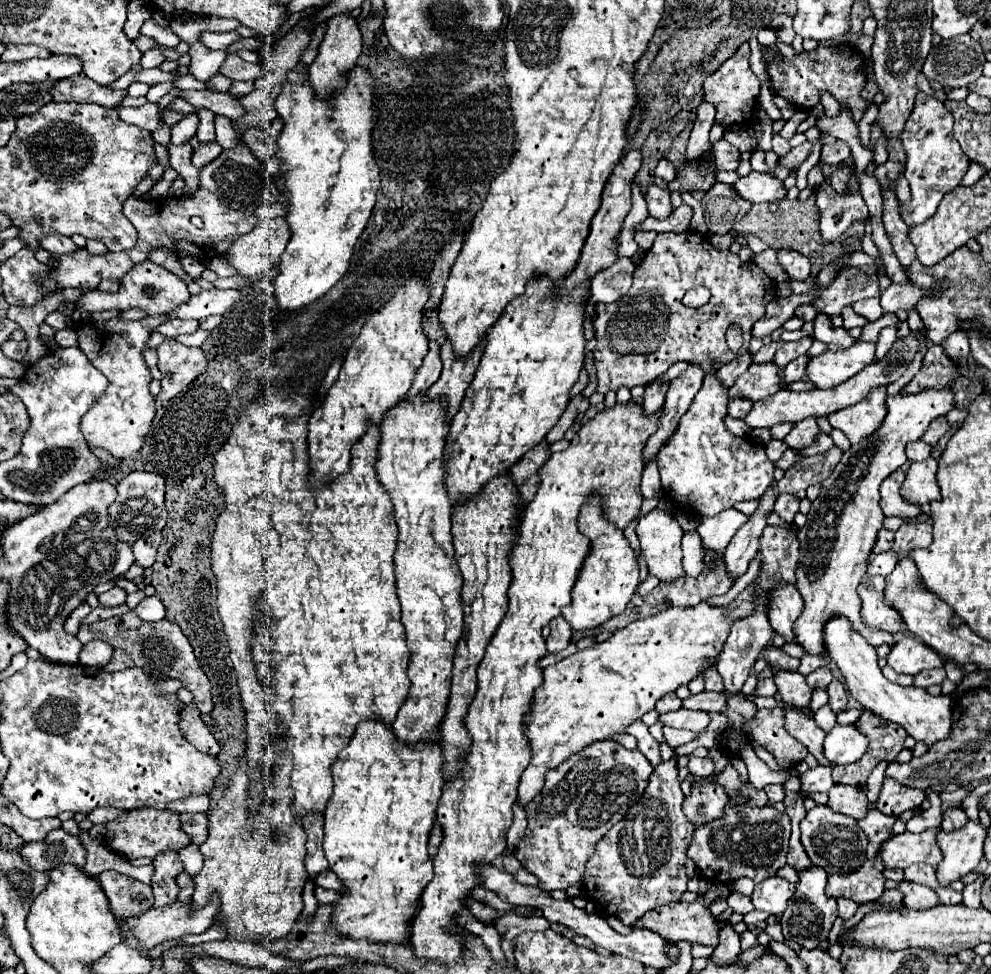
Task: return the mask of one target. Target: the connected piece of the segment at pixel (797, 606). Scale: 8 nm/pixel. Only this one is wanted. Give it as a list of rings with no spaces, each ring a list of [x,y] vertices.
[[[779,580],[771,592],[771,600],[769,600],[769,622],[773,626],[773,630],[781,636],[785,636],[787,642],[795,640],[793,634],[793,624],[799,618],[799,614],[803,612],[803,598],[799,596],[799,590],[783,580]]]

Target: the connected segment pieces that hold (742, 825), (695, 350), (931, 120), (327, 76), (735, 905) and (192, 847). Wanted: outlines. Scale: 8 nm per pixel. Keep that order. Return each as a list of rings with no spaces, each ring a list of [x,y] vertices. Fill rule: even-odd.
[[[727,806],[727,812],[721,820],[715,820],[695,830],[693,840],[687,848],[687,856],[695,862],[695,866],[709,882],[731,884],[737,878],[745,876],[759,884],[765,878],[775,876],[777,870],[785,866],[789,836],[791,836],[789,816],[777,812],[773,806],[763,808]]]
[[[687,230],[681,234],[657,234],[655,244],[647,250],[643,262],[633,272],[633,286],[631,292],[619,298],[613,304],[597,304],[599,316],[595,320],[597,332],[597,348],[595,348],[595,368],[597,368],[597,392],[607,394],[617,390],[619,386],[647,386],[657,376],[665,374],[675,362],[689,362],[699,364],[705,372],[721,368],[723,364],[731,362],[737,352],[731,352],[725,342],[725,332],[731,324],[743,328],[743,346],[741,354],[749,350],[751,342],[751,328],[753,324],[763,318],[765,306],[775,300],[775,282],[755,264],[755,262],[741,262],[737,254],[729,248],[713,248],[709,240],[695,230]],[[695,286],[707,286],[713,294],[713,300],[701,308],[687,308],[683,306],[681,298],[687,290]]]
[[[919,94],[915,108],[907,120],[907,126],[903,128],[899,136],[905,156],[907,156],[907,168],[905,178],[909,180],[911,188],[911,200],[907,204],[899,204],[899,214],[903,222],[913,228],[925,220],[929,220],[941,198],[959,186],[961,178],[965,176],[969,168],[969,160],[965,152],[959,148],[959,142],[953,138],[953,116],[943,106],[943,102],[935,100],[933,96]]]
[[[349,12],[337,14],[327,20],[325,36],[319,46],[319,54],[317,54],[315,62],[309,66],[309,80],[315,86],[315,92],[319,98],[327,98],[329,92],[345,86],[345,76],[347,76],[349,68],[355,66],[357,58],[361,56],[361,50],[363,50],[363,34],[359,30],[357,20]]]
[[[731,892],[729,898],[727,898],[727,902],[729,902],[729,906],[731,906],[735,912],[739,912],[739,914],[747,914],[747,912],[755,910],[755,906],[751,904],[751,900],[749,900],[747,896],[739,894],[739,892]]]
[[[191,842],[187,848],[183,848],[183,850],[179,852],[179,856],[181,856],[181,862],[183,862],[185,870],[187,870],[191,876],[195,876],[195,874],[199,872],[201,864],[203,864],[203,856],[201,856],[201,852],[199,852],[199,846]]]

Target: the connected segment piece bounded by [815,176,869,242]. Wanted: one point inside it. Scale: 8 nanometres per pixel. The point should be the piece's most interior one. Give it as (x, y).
(838, 211)

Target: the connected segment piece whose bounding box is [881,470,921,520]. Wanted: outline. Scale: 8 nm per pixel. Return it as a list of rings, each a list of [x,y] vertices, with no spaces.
[[[901,470],[893,472],[891,476],[887,476],[887,480],[883,480],[881,484],[881,508],[885,512],[885,516],[901,516],[907,520],[913,520],[921,514],[921,506],[909,504],[907,498],[901,496],[901,484],[905,480],[905,474]]]

